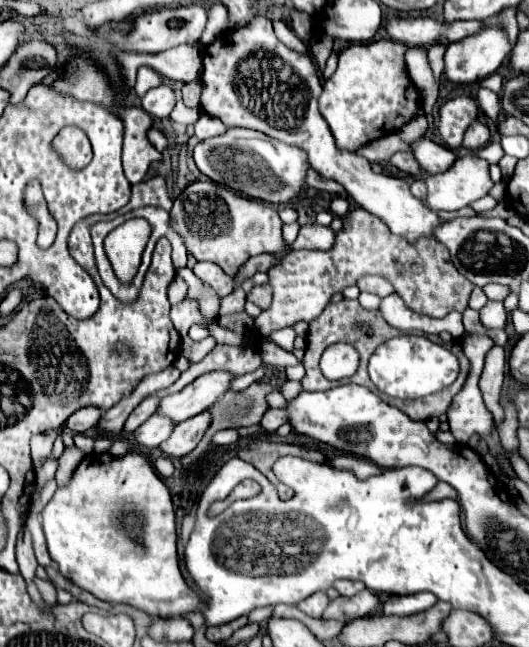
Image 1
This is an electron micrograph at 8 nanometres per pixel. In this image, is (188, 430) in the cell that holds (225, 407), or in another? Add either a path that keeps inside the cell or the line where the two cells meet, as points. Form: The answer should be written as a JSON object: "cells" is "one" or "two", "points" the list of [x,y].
{"cells":"two","points":[[178,460],[193,451],[203,440],[204,434],[211,424],[211,414],[209,411]]}

